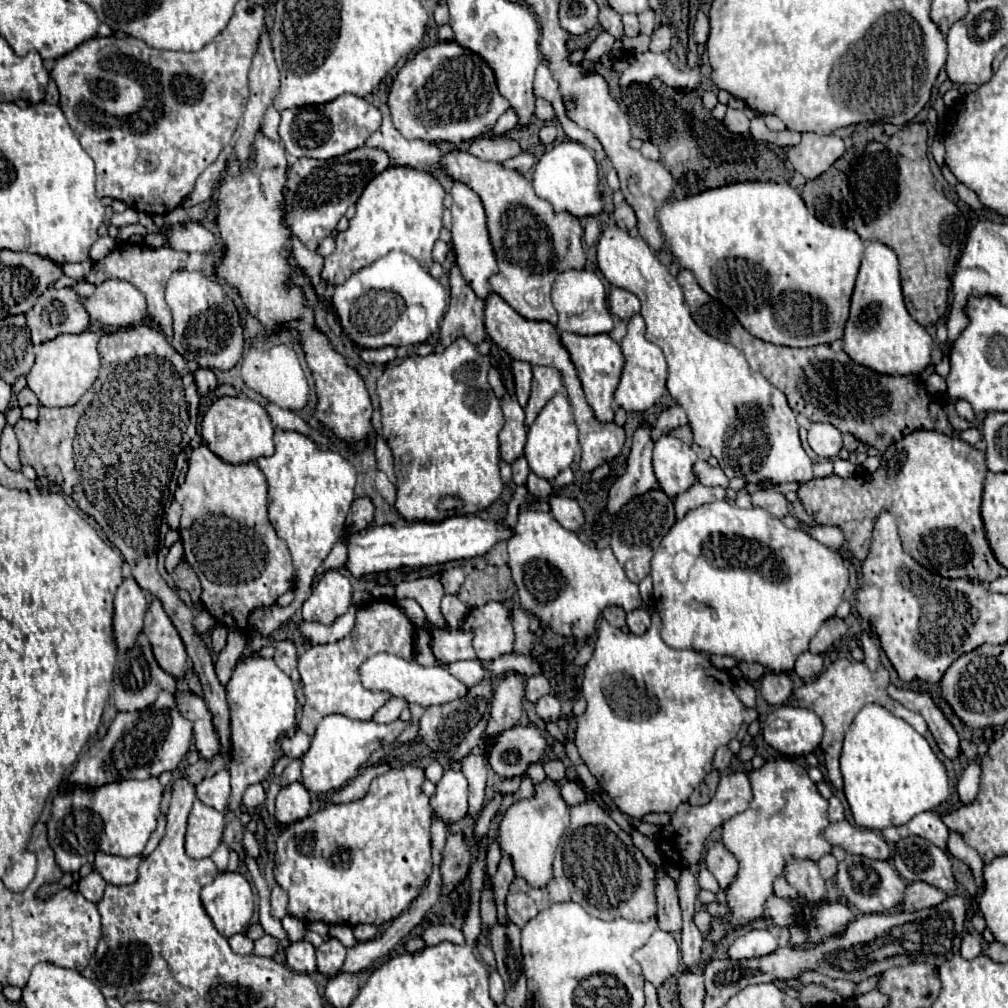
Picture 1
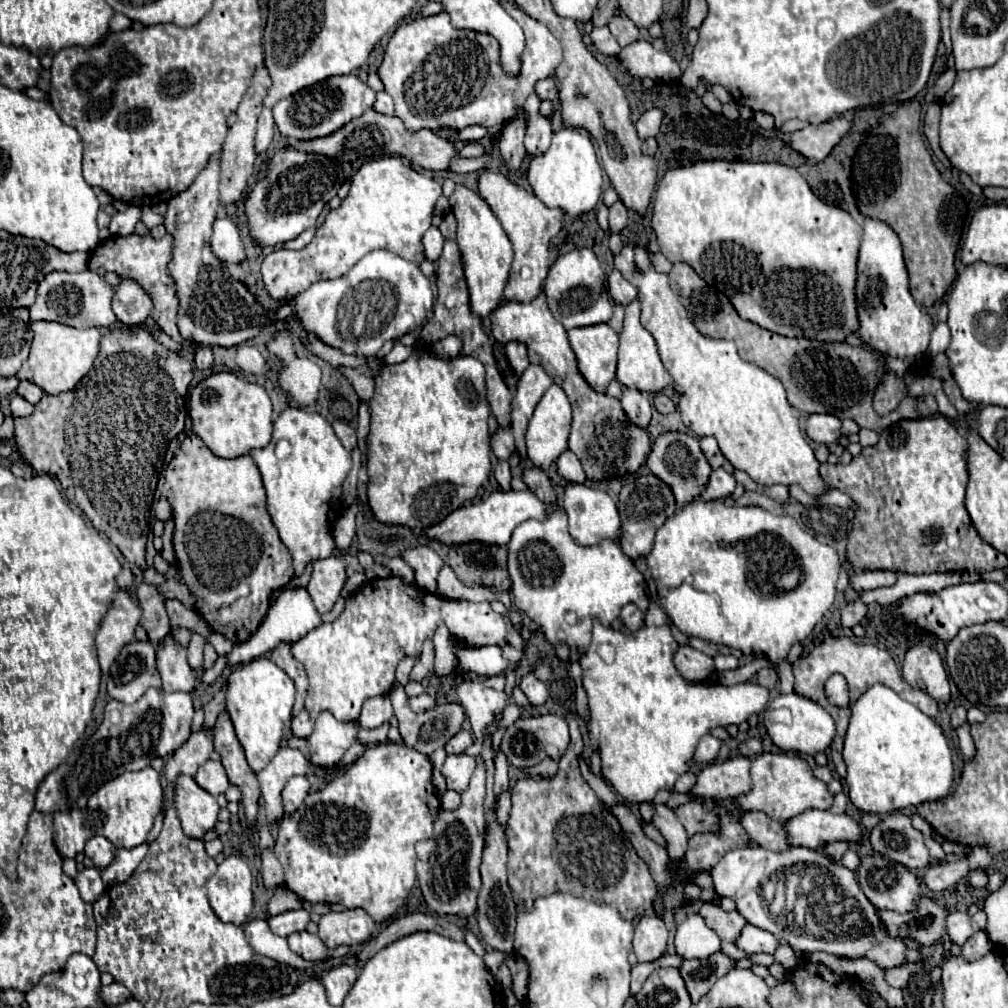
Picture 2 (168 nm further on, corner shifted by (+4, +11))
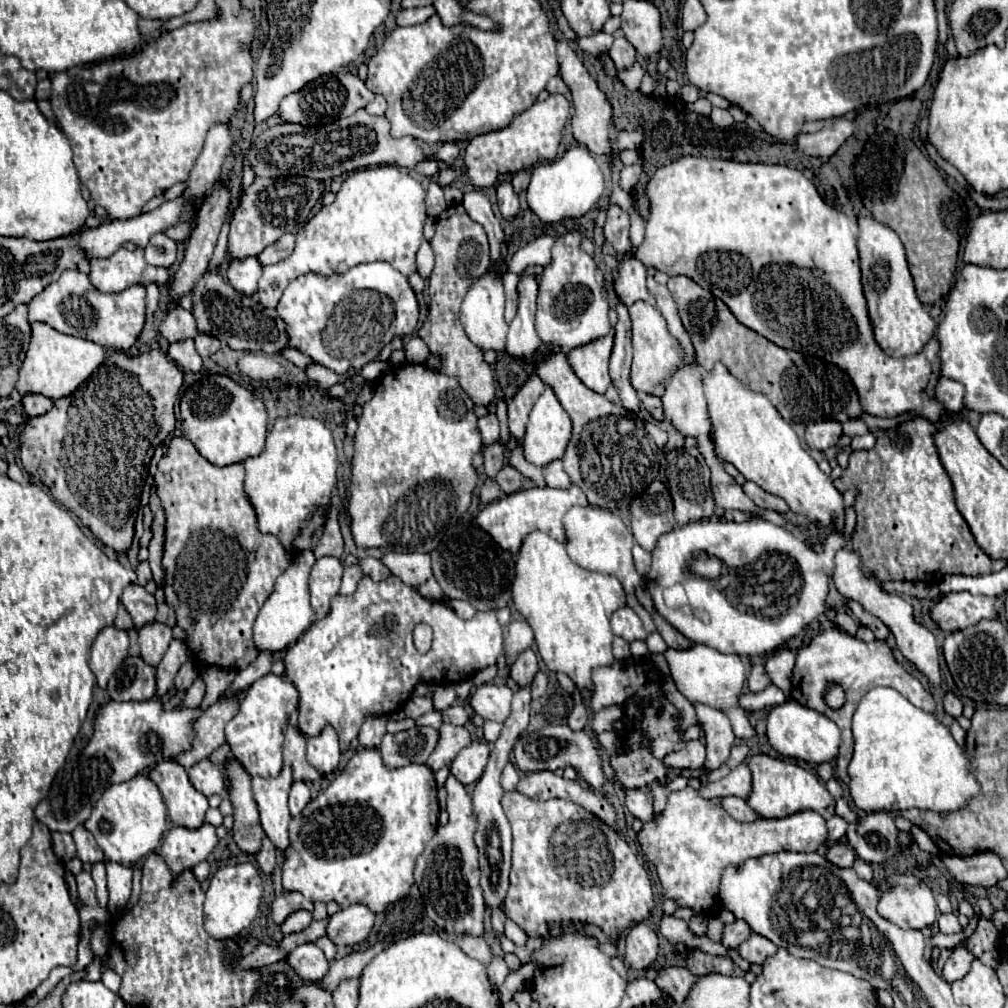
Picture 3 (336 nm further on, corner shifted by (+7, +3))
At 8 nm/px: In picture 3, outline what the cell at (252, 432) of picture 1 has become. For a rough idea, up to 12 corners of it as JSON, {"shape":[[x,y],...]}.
{"shape":[[225,375],[181,397],[181,427],[213,465],[265,449],[261,399]]}

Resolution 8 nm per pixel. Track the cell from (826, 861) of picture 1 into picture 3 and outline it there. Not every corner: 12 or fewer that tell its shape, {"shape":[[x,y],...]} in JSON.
{"shape":[[835,843],[825,857],[837,867],[851,867],[855,851],[845,843]]}

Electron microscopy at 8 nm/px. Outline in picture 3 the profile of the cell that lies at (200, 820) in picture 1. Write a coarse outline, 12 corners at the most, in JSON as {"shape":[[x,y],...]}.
{"shape":[[171,759],[149,771],[175,825],[199,829],[207,797]]}

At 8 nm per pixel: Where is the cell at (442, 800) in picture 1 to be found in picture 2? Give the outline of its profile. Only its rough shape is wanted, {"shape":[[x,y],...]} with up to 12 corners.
{"shape":[[448,755],[448,789],[464,791],[476,769],[472,755]]}

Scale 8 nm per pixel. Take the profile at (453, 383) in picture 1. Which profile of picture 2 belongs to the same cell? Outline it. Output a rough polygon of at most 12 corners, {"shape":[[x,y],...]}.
{"shape":[[484,365],[374,381],[368,505],[428,529],[490,475]]}

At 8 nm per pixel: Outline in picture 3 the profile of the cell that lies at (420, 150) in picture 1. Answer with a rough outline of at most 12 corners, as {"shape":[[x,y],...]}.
{"shape":[[381,95],[365,107],[371,115],[385,115],[387,101]]}

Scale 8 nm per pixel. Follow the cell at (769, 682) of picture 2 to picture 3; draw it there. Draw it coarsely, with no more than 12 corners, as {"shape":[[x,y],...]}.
{"shape":[[755,665],[747,683],[753,693],[771,685],[763,665]]}

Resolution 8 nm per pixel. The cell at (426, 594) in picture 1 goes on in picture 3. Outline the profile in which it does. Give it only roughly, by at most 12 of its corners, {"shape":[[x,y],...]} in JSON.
{"shape":[[409,697],[403,711],[409,719],[433,711],[433,697]]}

